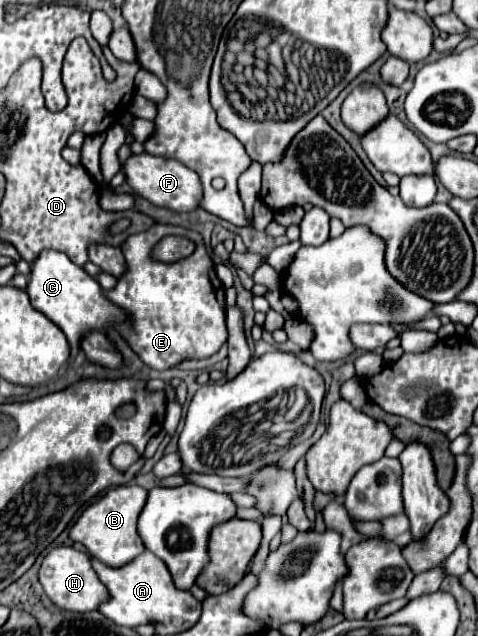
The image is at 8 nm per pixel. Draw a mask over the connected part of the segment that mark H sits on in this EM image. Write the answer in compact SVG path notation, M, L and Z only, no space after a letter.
M72 546L52 548L46 554L38 576L48 598L64 610L92 612L98 610L100 604L108 602L108 588L100 582L100 578L96 578L96 572L92 570L92 556L88 552L78 552Z

